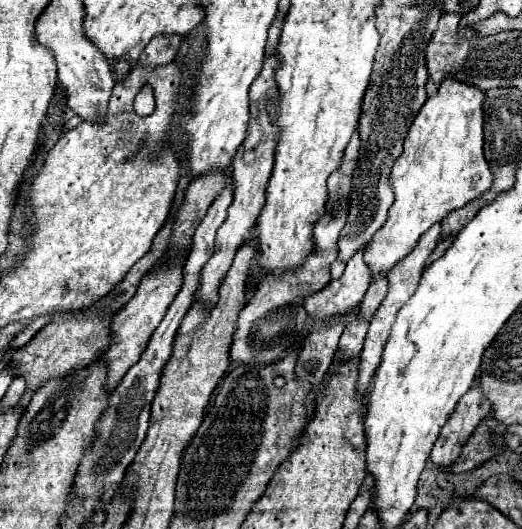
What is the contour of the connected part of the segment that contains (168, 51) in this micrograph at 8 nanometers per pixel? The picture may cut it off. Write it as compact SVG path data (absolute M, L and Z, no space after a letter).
M160 35L160 37L154 37L144 55L140 57L140 65L142 67L148 67L148 65L162 65L162 63L168 63L174 59L178 47L180 47L180 41L182 37L180 35Z

